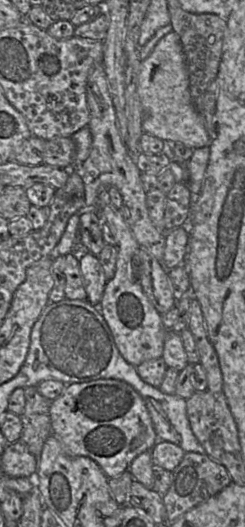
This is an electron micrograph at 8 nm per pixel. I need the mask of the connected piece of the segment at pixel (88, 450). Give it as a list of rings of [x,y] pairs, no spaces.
[[[99,379],[65,385],[62,394],[51,401],[52,433],[71,455],[92,459],[109,479],[119,477],[128,471],[130,464],[138,455],[151,451],[159,441],[143,398],[126,382],[116,379]]]

